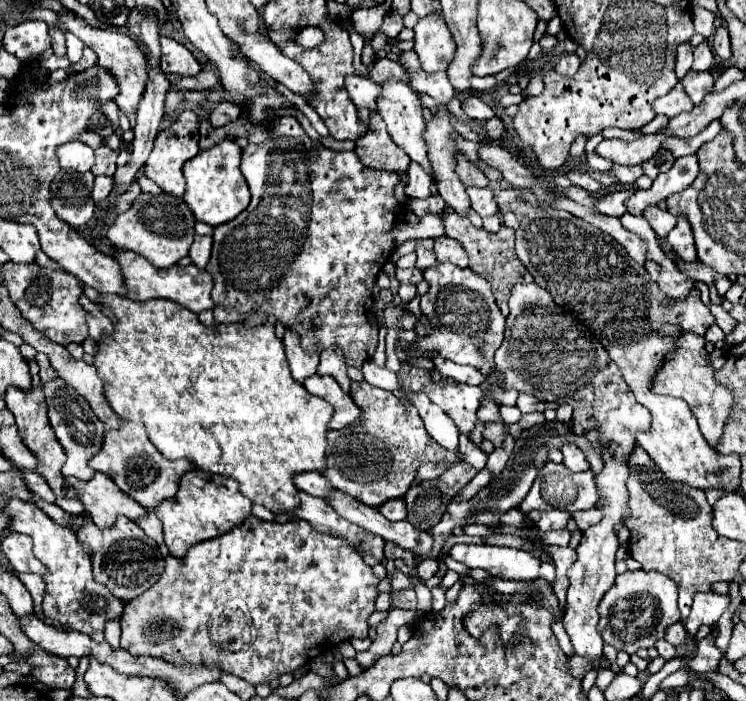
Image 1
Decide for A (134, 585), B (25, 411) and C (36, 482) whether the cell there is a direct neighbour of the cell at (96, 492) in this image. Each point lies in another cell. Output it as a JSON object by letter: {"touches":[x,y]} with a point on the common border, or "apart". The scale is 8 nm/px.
{"A":{"touches":[110,524]},"B":{"touches":[76,494]},"C":"apart"}

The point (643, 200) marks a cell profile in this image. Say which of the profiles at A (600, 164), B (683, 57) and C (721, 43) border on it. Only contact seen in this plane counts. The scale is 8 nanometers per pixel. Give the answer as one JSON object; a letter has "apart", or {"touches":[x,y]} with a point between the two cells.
{"A":"apart","B":"apart","C":"apart"}

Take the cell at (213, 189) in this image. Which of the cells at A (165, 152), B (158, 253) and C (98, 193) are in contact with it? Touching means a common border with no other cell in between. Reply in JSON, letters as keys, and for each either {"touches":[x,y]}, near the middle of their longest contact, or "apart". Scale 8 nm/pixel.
{"A":{"touches":[183,173]},"B":{"touches":[189,209]},"C":"apart"}

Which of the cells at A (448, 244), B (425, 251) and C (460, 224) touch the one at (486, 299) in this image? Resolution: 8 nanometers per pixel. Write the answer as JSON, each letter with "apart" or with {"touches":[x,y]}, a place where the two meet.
{"A":{"touches":[453,264]},"B":{"touches":[430,267]},"C":{"touches":[491,290]}}

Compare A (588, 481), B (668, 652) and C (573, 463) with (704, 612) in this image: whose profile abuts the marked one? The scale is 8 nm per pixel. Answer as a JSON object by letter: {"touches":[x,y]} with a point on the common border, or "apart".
{"A":"apart","B":"apart","C":"apart"}

